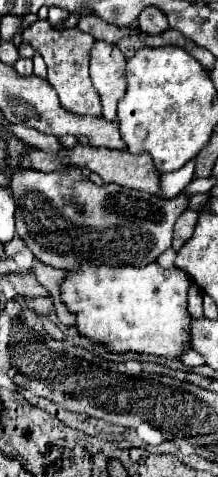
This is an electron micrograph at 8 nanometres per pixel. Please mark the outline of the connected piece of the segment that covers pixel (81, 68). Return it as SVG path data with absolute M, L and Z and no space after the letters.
M37 20L23 30L21 42L33 46L33 50L43 56L47 64L47 82L57 90L61 106L65 110L79 116L85 116L85 114L101 116L99 94L93 88L89 78L89 58L91 58L91 48L95 44L95 38L91 34L85 34L79 28L57 30L49 24L49 20Z

